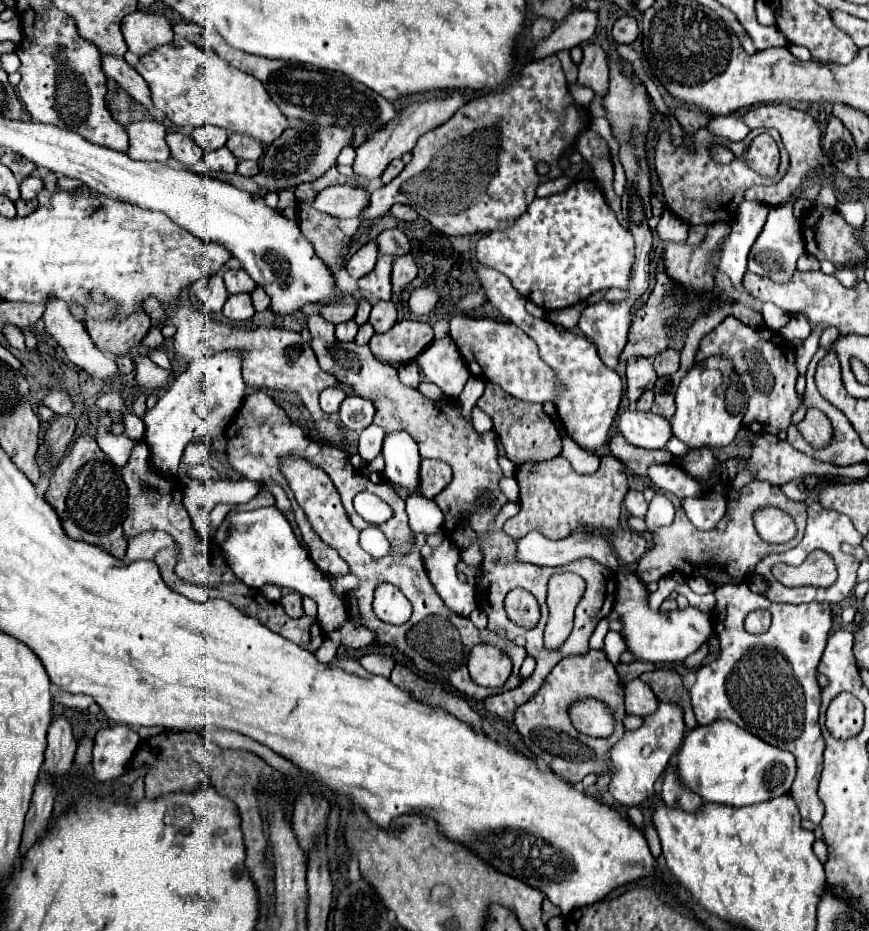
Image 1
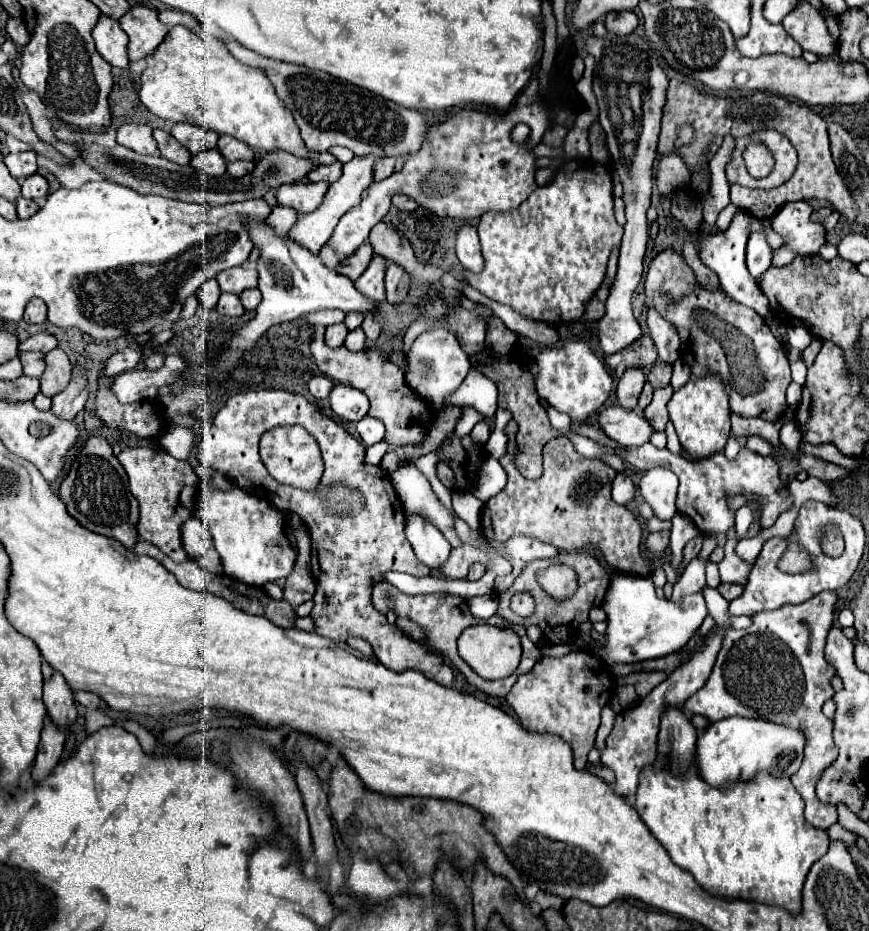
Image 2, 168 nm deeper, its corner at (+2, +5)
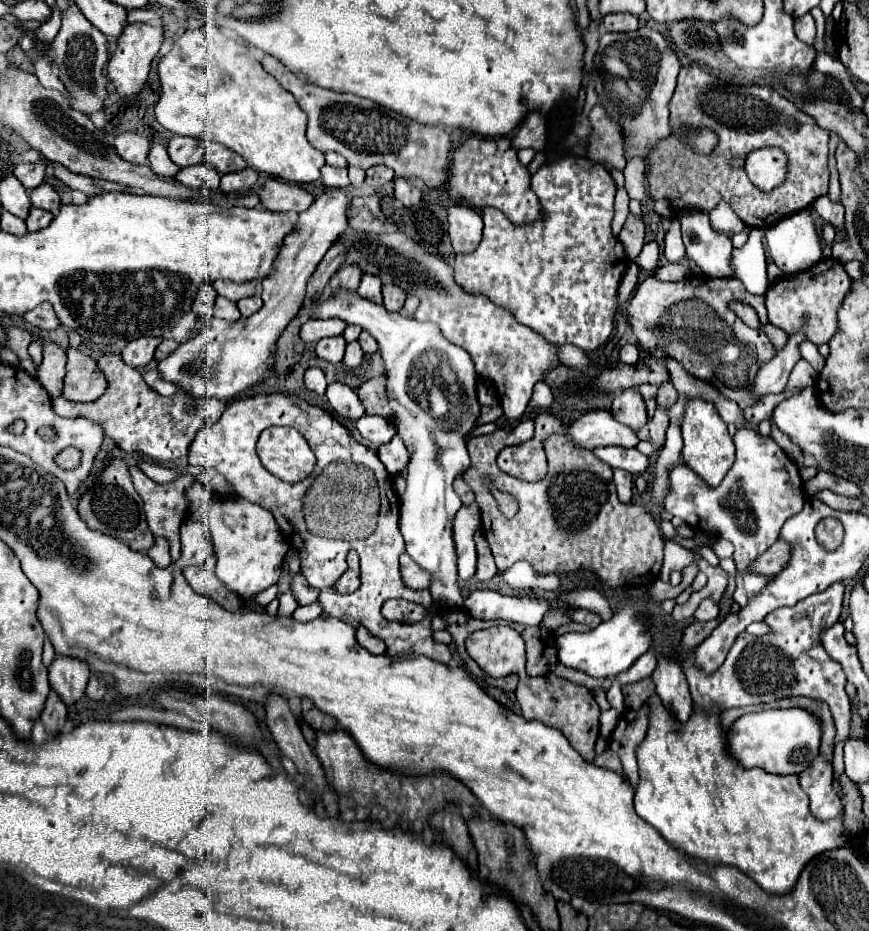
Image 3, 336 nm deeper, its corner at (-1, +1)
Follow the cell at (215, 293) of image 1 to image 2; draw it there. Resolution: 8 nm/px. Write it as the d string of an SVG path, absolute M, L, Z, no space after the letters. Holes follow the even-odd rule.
M208 279L206 283L202 283L202 287L194 295L204 309L214 309L218 303L218 297L220 297L220 287L218 287L216 279Z

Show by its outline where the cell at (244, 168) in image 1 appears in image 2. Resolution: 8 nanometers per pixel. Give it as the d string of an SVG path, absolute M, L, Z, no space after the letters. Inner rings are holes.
M234 161L234 163L228 163L226 171L232 177L242 177L242 175L254 171L254 163L252 161Z

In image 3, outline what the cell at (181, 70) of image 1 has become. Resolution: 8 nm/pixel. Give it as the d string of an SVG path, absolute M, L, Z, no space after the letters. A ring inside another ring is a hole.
M203 29L185 31L173 43L171 51L161 57L157 73L161 81L161 95L155 105L155 117L171 133L189 135L203 141L217 141L231 147L235 153L241 153L247 165L261 175L275 175L298 185L311 184L320 178L325 157L305 139L305 113L299 109L293 95L285 91L257 59L245 53L245 45L241 41L227 37L227 43L221 43L207 37Z

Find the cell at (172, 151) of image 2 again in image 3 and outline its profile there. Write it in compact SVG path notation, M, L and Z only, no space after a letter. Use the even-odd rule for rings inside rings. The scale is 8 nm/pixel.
M153 143L151 151L149 151L149 163L151 163L151 169L157 173L157 175L167 175L167 177L175 177L179 167L171 161L169 153L167 153L167 147L163 143Z

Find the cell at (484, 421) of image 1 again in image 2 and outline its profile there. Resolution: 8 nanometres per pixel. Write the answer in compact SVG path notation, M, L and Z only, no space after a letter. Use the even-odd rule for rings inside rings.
M483 420L475 425L470 433L470 436L476 444L480 447L484 447L489 439L490 432L490 426L485 420Z

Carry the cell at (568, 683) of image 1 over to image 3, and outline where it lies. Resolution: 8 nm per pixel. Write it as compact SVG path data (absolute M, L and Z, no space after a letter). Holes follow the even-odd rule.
M547 673L541 677L529 677L529 675L519 675L519 677L521 681L517 685L515 697L521 705L521 715L527 721L537 719L547 727L561 731L585 761L593 761L595 741L599 737L599 715L601 715L593 693L587 687L571 683L555 673Z

